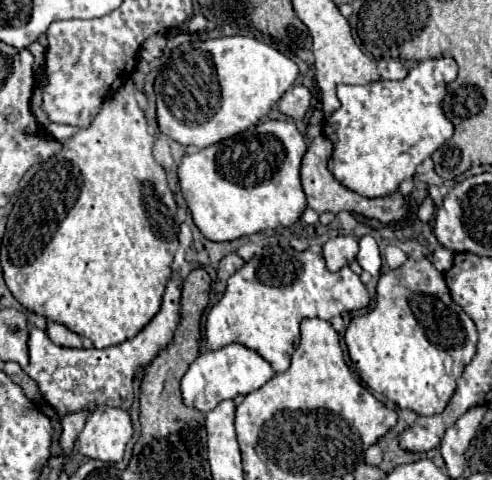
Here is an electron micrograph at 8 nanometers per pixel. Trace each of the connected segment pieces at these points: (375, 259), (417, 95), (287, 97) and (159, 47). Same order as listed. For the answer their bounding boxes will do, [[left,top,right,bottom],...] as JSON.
[[356,236,382,276],[324,58,458,198],[276,86,312,120],[140,34,166,62]]

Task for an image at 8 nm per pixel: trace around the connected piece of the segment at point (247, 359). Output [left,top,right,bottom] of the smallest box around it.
[182,344,274,412]

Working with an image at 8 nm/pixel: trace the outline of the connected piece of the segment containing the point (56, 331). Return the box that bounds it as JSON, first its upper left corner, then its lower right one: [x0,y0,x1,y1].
[48,322,92,348]

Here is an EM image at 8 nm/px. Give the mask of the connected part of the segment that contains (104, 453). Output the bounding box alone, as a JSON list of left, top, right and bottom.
[78,406,134,462]

